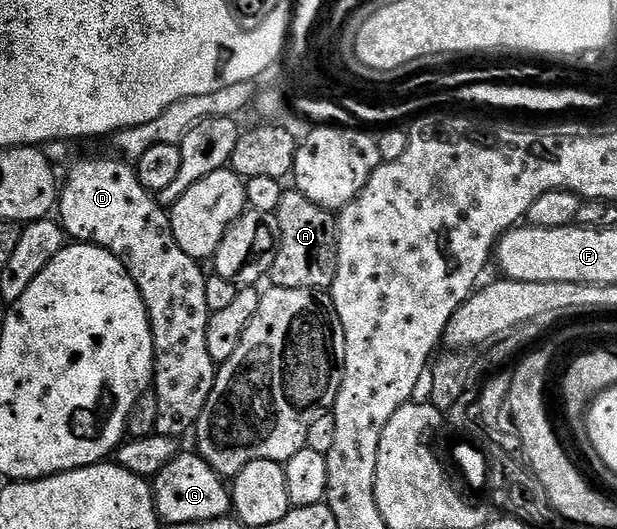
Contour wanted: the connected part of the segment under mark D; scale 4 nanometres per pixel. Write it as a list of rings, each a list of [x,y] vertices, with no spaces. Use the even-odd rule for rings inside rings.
[[[118,159],[79,160],[68,170],[67,181],[64,184],[62,181],[61,195],[57,200],[57,219],[64,233],[72,241],[107,249],[125,265],[127,273],[139,287],[151,320],[211,320],[209,302],[205,302],[207,276],[199,269],[202,268],[200,261],[189,258],[189,254],[177,246],[168,209],[147,192],[145,186],[141,186],[138,171],[126,159]]]

